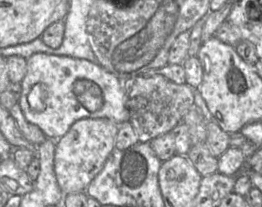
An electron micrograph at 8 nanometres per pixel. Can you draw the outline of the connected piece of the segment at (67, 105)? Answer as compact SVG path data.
M39 52L27 58L26 64L27 70L20 83L22 90L18 104L25 118L30 123L37 125L47 138L54 140L61 138L73 123L83 118L109 118L117 124L130 120L123 82L98 63Z

